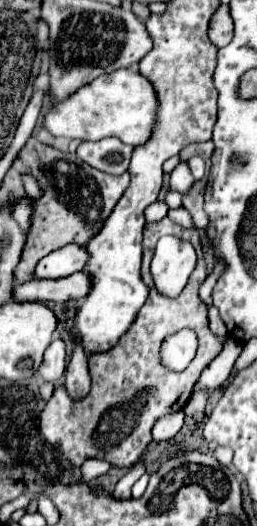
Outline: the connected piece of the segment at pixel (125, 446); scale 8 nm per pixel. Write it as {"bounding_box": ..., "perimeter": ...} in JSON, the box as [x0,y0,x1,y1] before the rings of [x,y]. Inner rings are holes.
{"bounding_box":[40,217,222,467],"perimeter":[[[164,217],[158,223],[148,223],[144,227],[144,257],[142,257],[142,281],[152,283],[150,275],[150,259],[156,247],[156,241],[162,235],[176,235],[182,239],[192,241],[194,249],[198,251],[198,265],[192,271],[188,285],[180,293],[178,299],[166,299],[152,293],[146,305],[136,315],[130,329],[118,339],[114,347],[108,351],[98,351],[90,355],[90,375],[92,375],[92,389],[84,399],[70,399],[66,387],[60,385],[52,399],[46,403],[40,415],[40,431],[50,445],[60,449],[60,453],[80,467],[84,459],[104,459],[112,465],[114,461],[120,463],[134,463],[146,445],[152,441],[152,425],[166,415],[173,405],[184,405],[186,395],[178,389],[192,389],[202,373],[202,369],[222,351],[222,339],[218,339],[208,327],[208,307],[198,297],[198,289],[206,279],[206,265],[202,259],[202,245],[196,229],[184,229]],[[182,327],[192,327],[198,335],[200,347],[192,363],[182,373],[172,373],[160,363],[160,345],[164,337],[180,331]]]}

